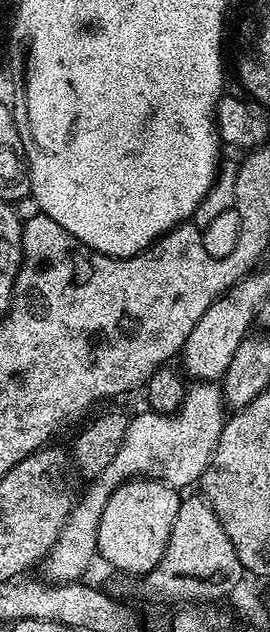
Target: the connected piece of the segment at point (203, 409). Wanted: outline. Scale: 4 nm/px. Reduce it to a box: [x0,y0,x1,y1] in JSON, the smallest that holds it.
[41,381,224,583]

